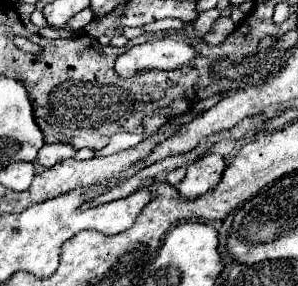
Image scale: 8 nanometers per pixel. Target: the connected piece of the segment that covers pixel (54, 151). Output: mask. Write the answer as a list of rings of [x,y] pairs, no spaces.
[[[44,145],[38,155],[36,155],[36,163],[40,167],[52,167],[60,161],[66,161],[74,155],[74,147],[72,145]]]

